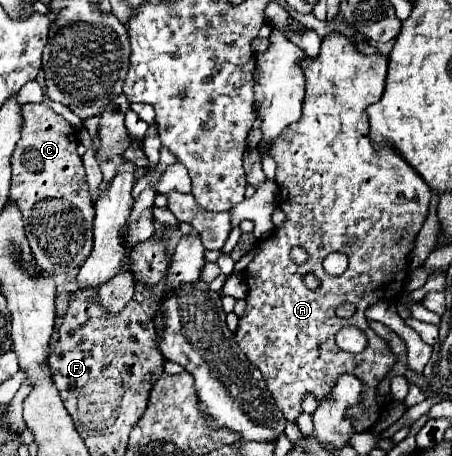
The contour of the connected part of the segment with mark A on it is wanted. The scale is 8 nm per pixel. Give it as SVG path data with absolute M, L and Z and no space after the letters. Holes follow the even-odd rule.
M329 32L321 40L319 56L307 56L301 62L301 70L305 76L303 116L295 124L285 128L285 132L271 148L271 158L277 162L275 180L279 186L279 208L285 212L287 220L275 230L273 238L263 240L261 250L245 270L245 282L249 288L245 300L247 312L239 320L235 340L245 356L261 370L275 404L291 422L295 422L295 418L303 412L301 396L305 392L313 394L319 400L331 390L335 378L341 372L355 374L365 384L365 394L361 406L351 408L349 416L357 418L357 432L365 432L381 416L381 408L375 400L375 388L397 360L385 340L373 334L373 330L367 326L365 310L377 300L393 302L403 292L407 276L407 256L427 216L431 188L415 172L415 168L411 168L411 164L403 156L399 156L397 150L393 150L391 146L377 148L369 138L369 120L365 108L371 102L377 102L385 92L387 56L363 54L347 34ZM293 246L303 246L309 252L309 260L305 264L299 266L291 262L289 250ZM331 252L343 252L349 258L349 268L341 276L331 276L323 270L323 260ZM307 272L313 272L319 278L321 286L317 290L309 290L303 284L303 276ZM345 302L357 308L351 318L339 318L335 314L337 306ZM343 326L357 326L359 330L363 330L369 340L363 352L351 354L335 344L335 334Z

